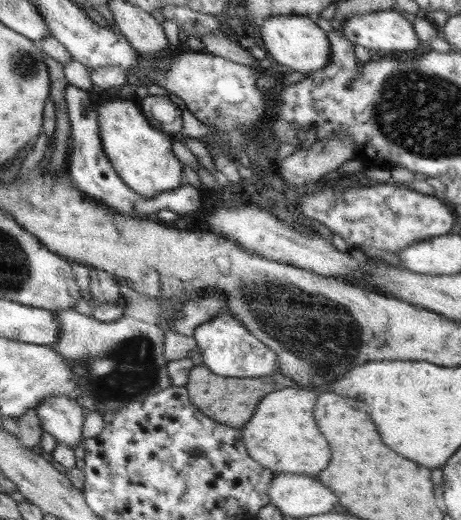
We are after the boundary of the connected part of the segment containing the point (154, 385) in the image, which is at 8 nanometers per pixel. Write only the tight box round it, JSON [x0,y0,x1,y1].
[49,309,172,415]

